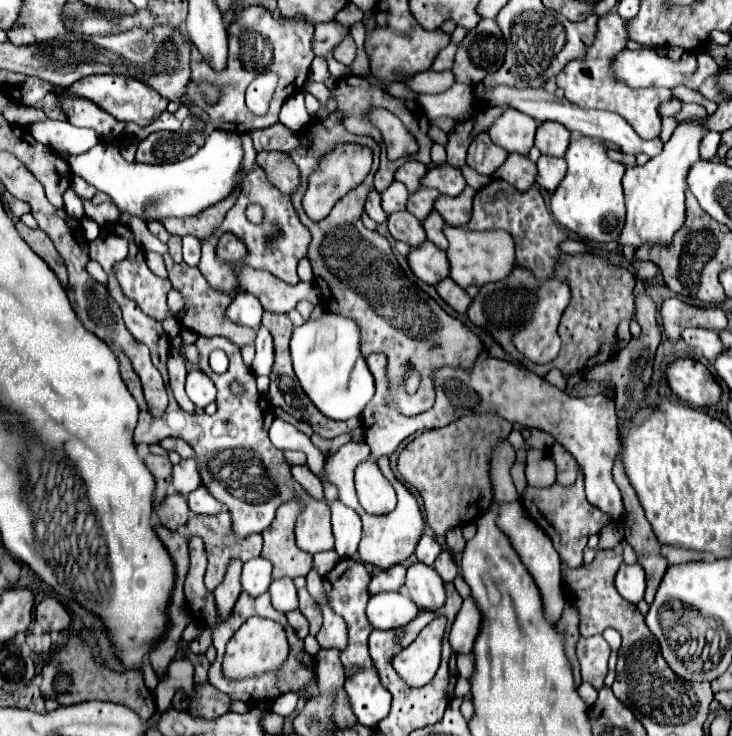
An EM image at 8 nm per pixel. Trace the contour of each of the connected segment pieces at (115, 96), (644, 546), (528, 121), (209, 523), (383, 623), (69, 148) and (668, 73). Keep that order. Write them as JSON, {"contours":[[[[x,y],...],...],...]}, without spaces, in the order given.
{"contours":[[[[90,75],[90,77],[84,77],[84,79],[76,81],[74,85],[70,85],[68,93],[74,95],[74,97],[94,101],[100,109],[114,115],[118,121],[132,121],[140,127],[146,127],[152,121],[156,121],[156,113],[160,117],[160,113],[168,105],[168,99],[160,97],[156,91],[152,91],[142,81],[128,79],[128,77],[122,77],[122,75]]],[[[620,453],[616,455],[616,461],[614,461],[614,467],[612,467],[612,477],[614,477],[614,483],[618,485],[620,493],[622,493],[622,501],[624,501],[624,531],[626,531],[626,541],[634,547],[636,555],[638,555],[638,565],[642,565],[642,569],[646,571],[646,595],[644,595],[644,601],[650,605],[654,601],[654,595],[656,595],[656,589],[668,569],[668,561],[660,555],[660,541],[656,541],[656,535],[652,533],[652,527],[648,525],[648,519],[644,517],[644,509],[636,497],[636,491],[632,489],[630,481],[628,481],[628,475],[624,473],[624,465],[620,461]]],[[[508,109],[494,121],[494,125],[488,129],[488,135],[492,137],[492,143],[500,145],[508,153],[528,155],[534,145],[536,127],[538,123],[532,117],[520,113],[518,109]]],[[[222,511],[218,515],[198,515],[198,517],[190,517],[188,519],[188,531],[190,535],[198,535],[204,539],[206,545],[206,553],[208,553],[208,569],[206,569],[206,587],[208,591],[214,591],[216,585],[224,579],[226,567],[230,563],[232,557],[248,561],[260,555],[262,549],[262,535],[254,533],[250,537],[246,537],[244,541],[240,541],[240,537],[236,537],[236,533],[232,533],[232,517],[228,511]]],[[[378,593],[368,601],[366,615],[374,629],[398,629],[420,613],[418,605],[404,593]]],[[[54,119],[34,121],[30,123],[30,133],[38,143],[48,145],[56,153],[78,155],[100,143],[94,129],[80,129],[70,125],[68,121],[54,121]]],[[[622,49],[612,61],[612,73],[632,89],[642,87],[678,87],[686,75],[694,73],[696,57],[684,53],[680,61],[658,57],[654,49]]]]}

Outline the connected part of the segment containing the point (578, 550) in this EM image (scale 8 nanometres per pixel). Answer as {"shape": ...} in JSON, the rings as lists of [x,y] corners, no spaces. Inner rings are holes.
{"shape":[[[582,473],[578,475],[574,487],[560,487],[560,485],[550,485],[546,489],[536,489],[536,487],[526,487],[522,495],[522,503],[528,509],[530,517],[546,531],[546,535],[552,539],[554,549],[560,553],[562,561],[568,567],[580,567],[582,565],[582,551],[586,547],[586,541],[590,535],[598,533],[606,523],[612,521],[606,513],[600,513],[592,503],[588,503],[584,495],[584,477]],[[554,515],[556,515],[556,527],[554,527]]]}

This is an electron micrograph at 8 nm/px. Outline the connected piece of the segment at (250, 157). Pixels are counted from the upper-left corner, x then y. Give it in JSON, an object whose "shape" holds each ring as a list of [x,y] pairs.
{"shape":[[[246,133],[246,135],[242,135],[242,143],[244,143],[244,173],[248,173],[250,169],[252,169],[252,165],[254,165],[254,159],[256,159],[256,151],[254,151],[254,147],[252,147],[252,139],[250,139],[250,135]]]}

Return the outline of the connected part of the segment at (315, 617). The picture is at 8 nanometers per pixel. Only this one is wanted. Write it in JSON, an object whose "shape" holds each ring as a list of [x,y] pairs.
{"shape":[[[306,589],[298,591],[298,599],[300,599],[300,613],[310,621],[310,635],[316,635],[322,625],[320,605],[310,597],[310,593]]]}

